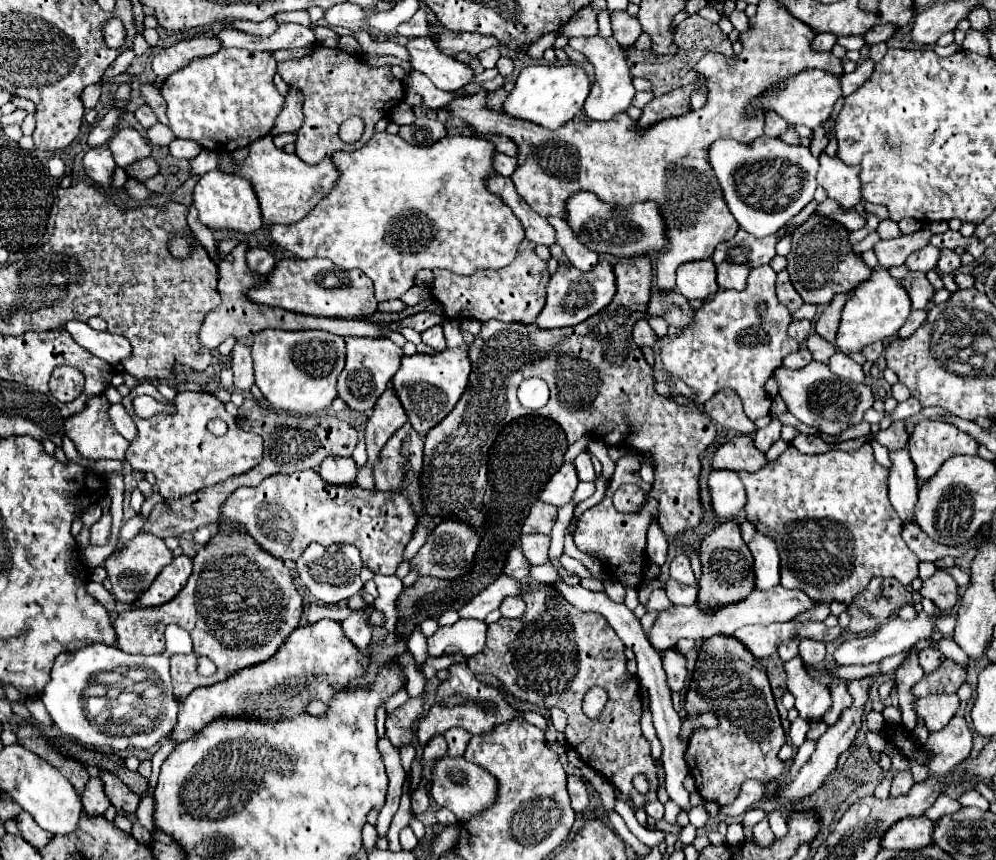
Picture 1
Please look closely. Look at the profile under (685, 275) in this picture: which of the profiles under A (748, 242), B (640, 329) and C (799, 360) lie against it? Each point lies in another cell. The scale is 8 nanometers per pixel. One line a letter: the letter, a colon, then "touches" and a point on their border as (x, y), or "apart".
A: touches (715, 273)
B: apart
C: apart

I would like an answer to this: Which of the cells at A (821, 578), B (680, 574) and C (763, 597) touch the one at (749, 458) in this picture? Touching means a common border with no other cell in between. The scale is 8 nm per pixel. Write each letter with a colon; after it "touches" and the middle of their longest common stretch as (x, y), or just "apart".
A: touches (752, 472)
B: apart
C: apart

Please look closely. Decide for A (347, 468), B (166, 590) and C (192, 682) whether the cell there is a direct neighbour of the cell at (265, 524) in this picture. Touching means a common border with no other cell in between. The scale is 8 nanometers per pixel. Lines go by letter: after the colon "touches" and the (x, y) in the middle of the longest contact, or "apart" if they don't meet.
A: touches (331, 483)
B: apart
C: touches (257, 543)

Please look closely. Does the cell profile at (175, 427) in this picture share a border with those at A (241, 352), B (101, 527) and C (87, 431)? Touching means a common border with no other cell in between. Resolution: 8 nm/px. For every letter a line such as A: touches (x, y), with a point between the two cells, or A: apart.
A: apart
B: apart
C: touches (126, 450)

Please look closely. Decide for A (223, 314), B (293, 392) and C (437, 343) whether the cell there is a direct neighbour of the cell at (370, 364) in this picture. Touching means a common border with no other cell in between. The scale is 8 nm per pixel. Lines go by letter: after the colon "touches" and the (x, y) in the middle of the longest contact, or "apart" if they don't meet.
A: touches (364, 336)
B: touches (343, 367)
C: apart

